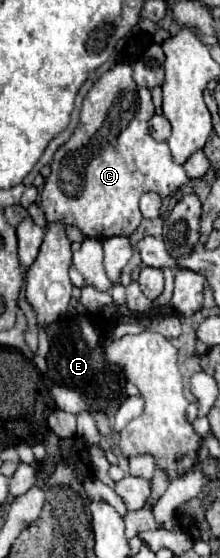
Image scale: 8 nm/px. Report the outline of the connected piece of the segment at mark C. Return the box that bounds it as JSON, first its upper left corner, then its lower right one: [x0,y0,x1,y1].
[40,64,190,240]

